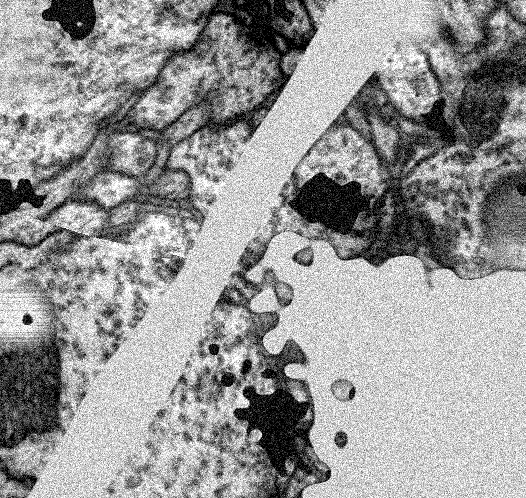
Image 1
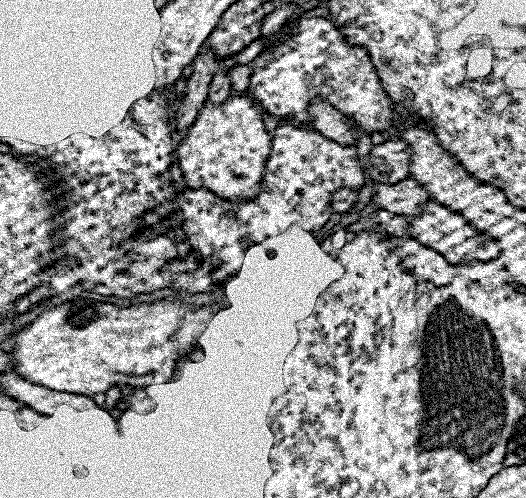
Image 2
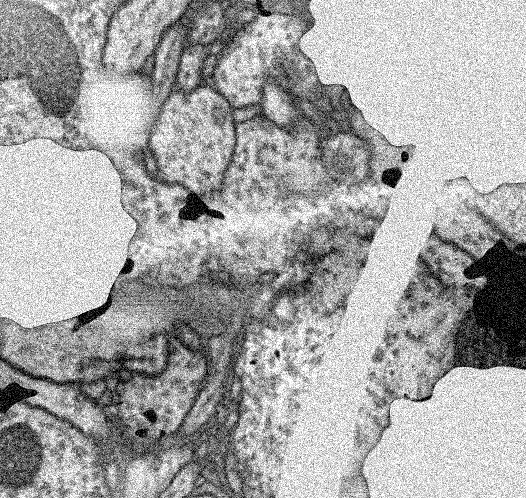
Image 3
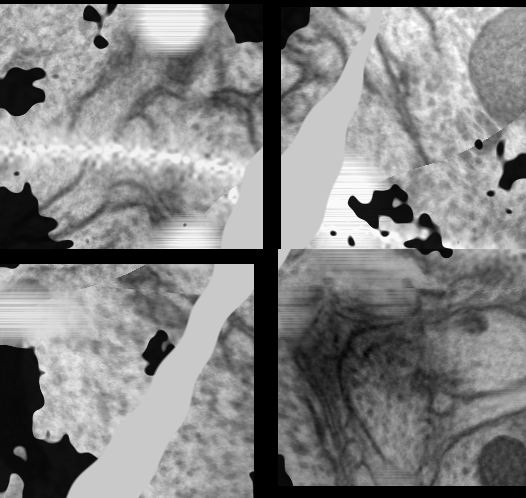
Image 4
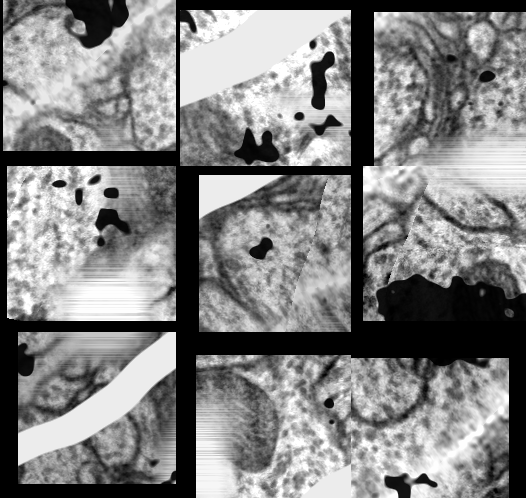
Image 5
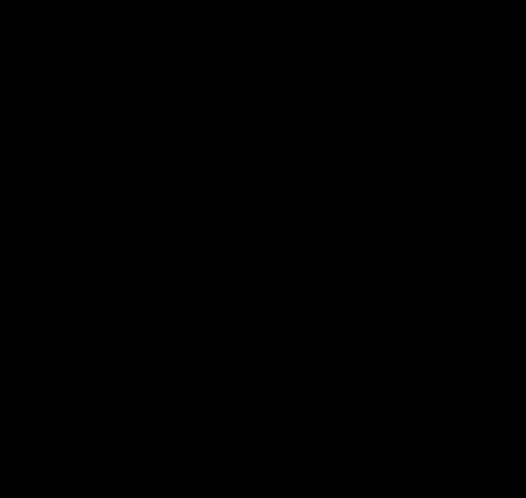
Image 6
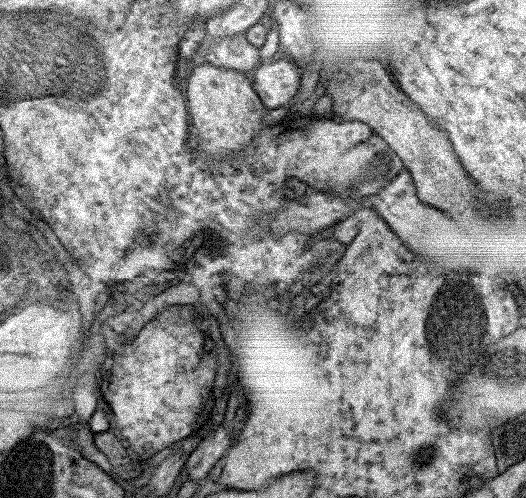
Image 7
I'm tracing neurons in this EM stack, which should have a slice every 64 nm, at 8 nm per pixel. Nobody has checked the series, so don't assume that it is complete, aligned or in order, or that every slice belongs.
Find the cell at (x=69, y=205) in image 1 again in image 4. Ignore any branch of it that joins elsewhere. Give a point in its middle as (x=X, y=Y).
(x=64, y=213)

